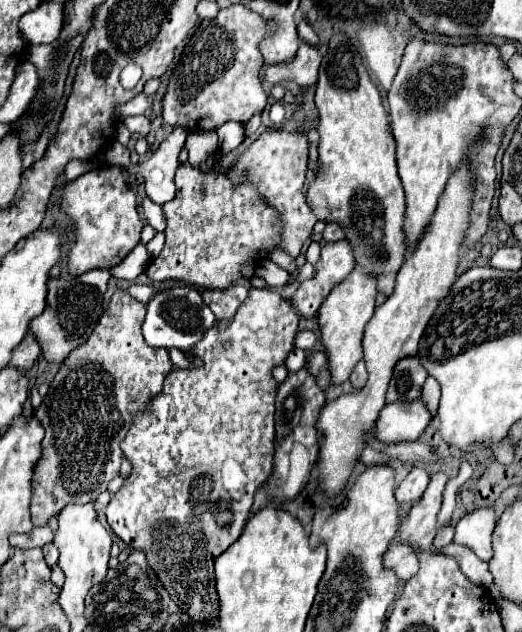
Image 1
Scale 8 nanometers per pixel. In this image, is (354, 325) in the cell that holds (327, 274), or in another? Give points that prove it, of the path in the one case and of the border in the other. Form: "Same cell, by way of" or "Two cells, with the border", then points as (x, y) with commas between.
Two cells, with the border (317, 319), (325, 297), (328, 297), (329, 293), (338, 284), (341, 284), (341, 281), (344, 281), (356, 266)

